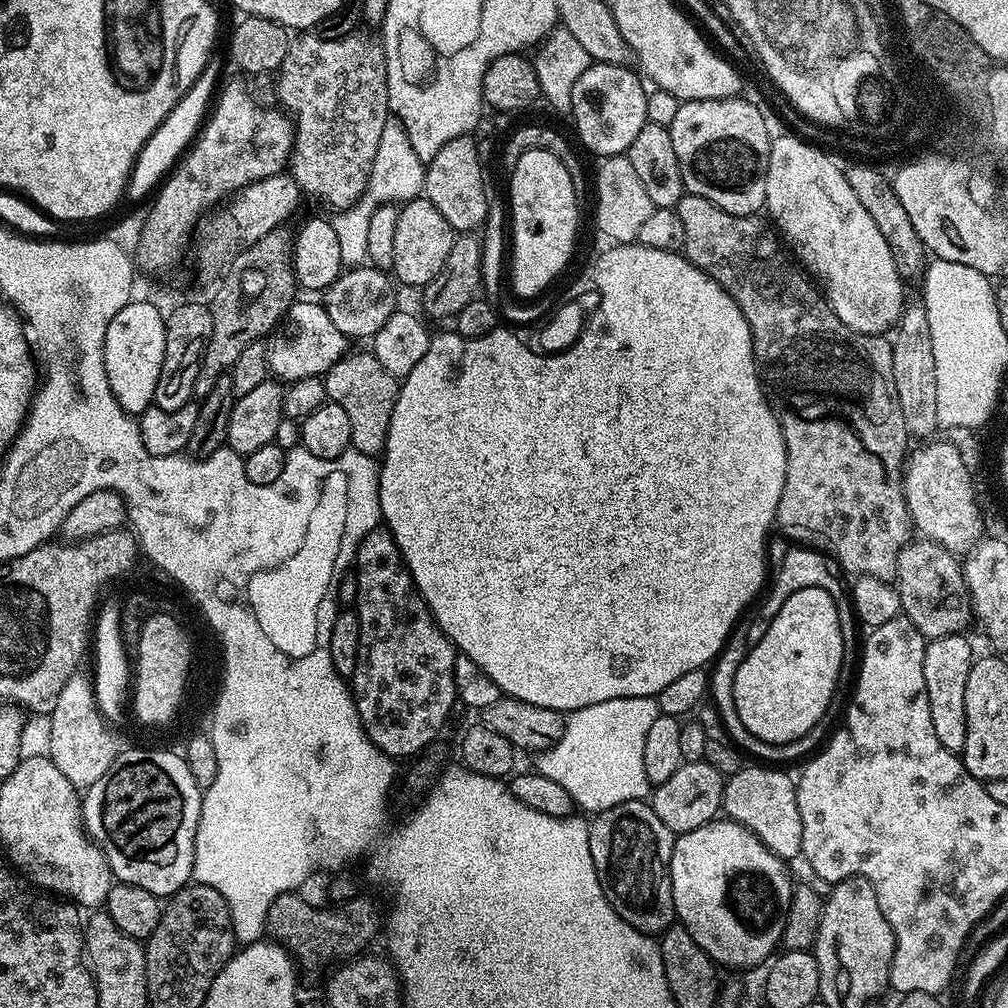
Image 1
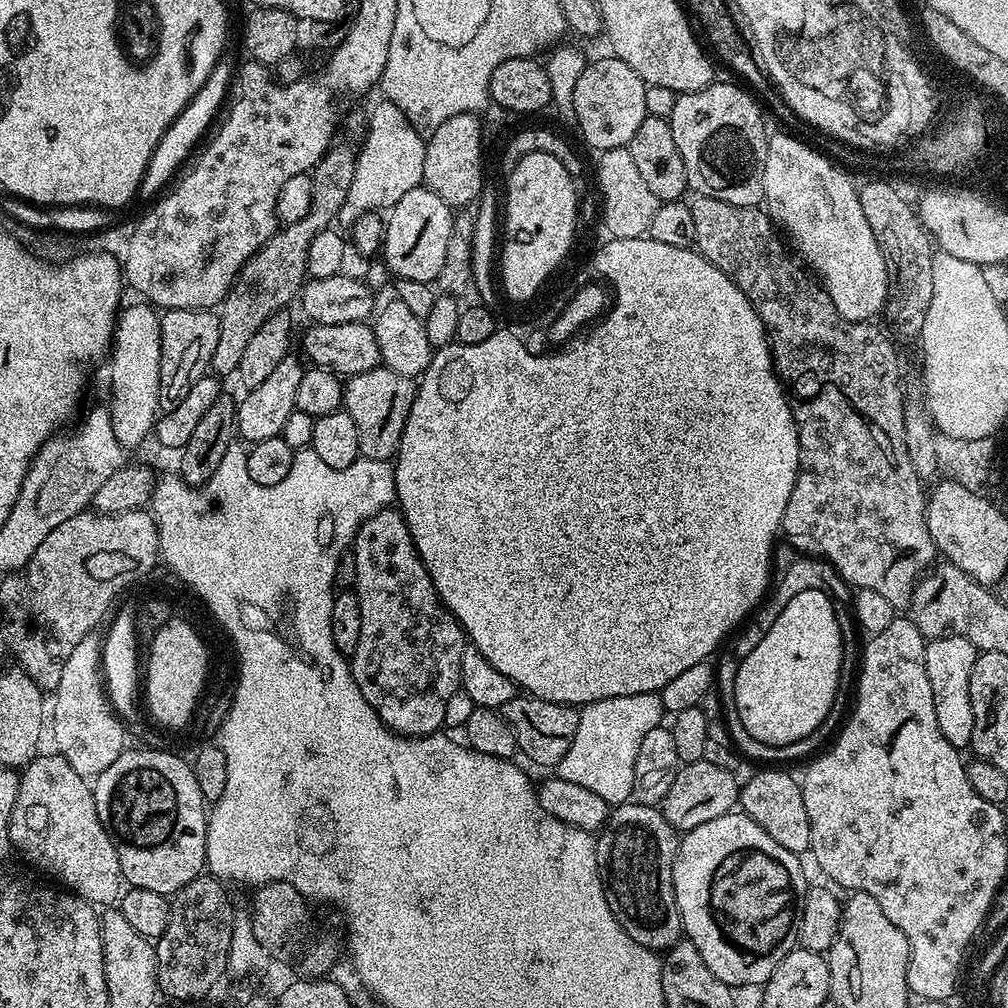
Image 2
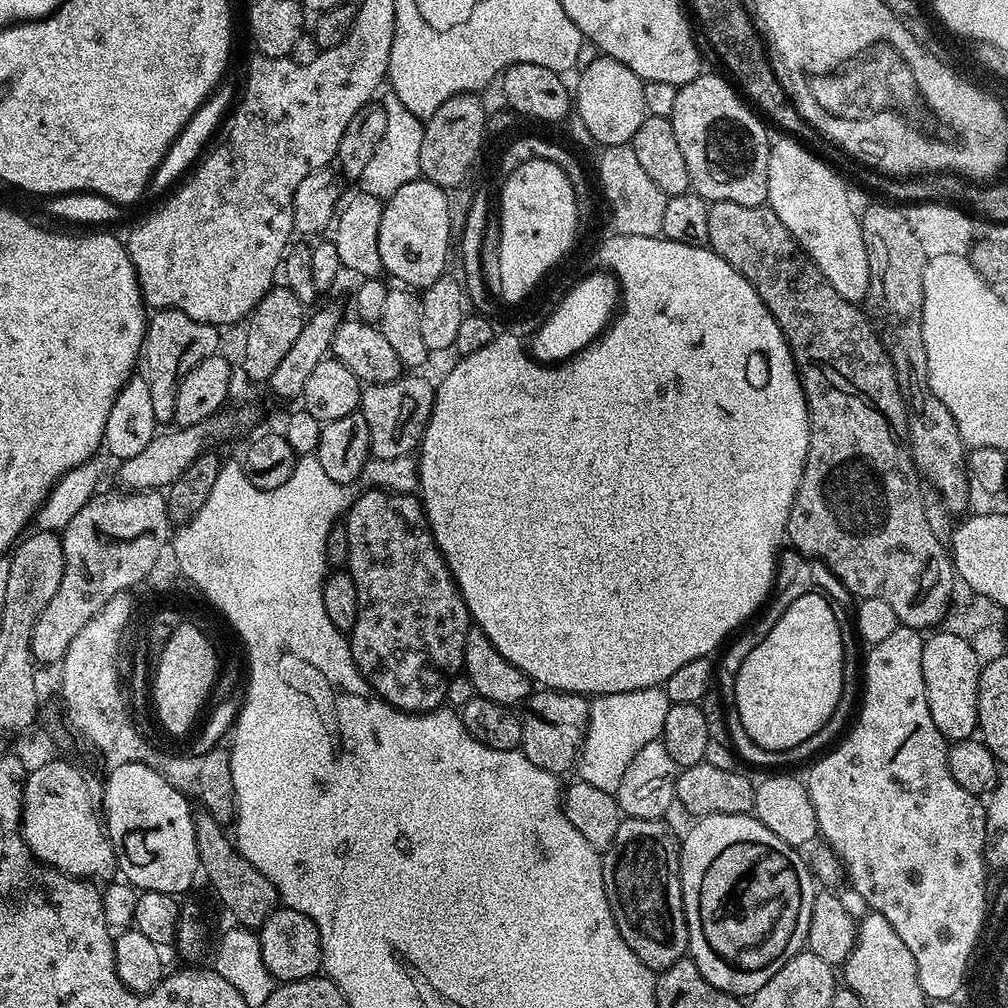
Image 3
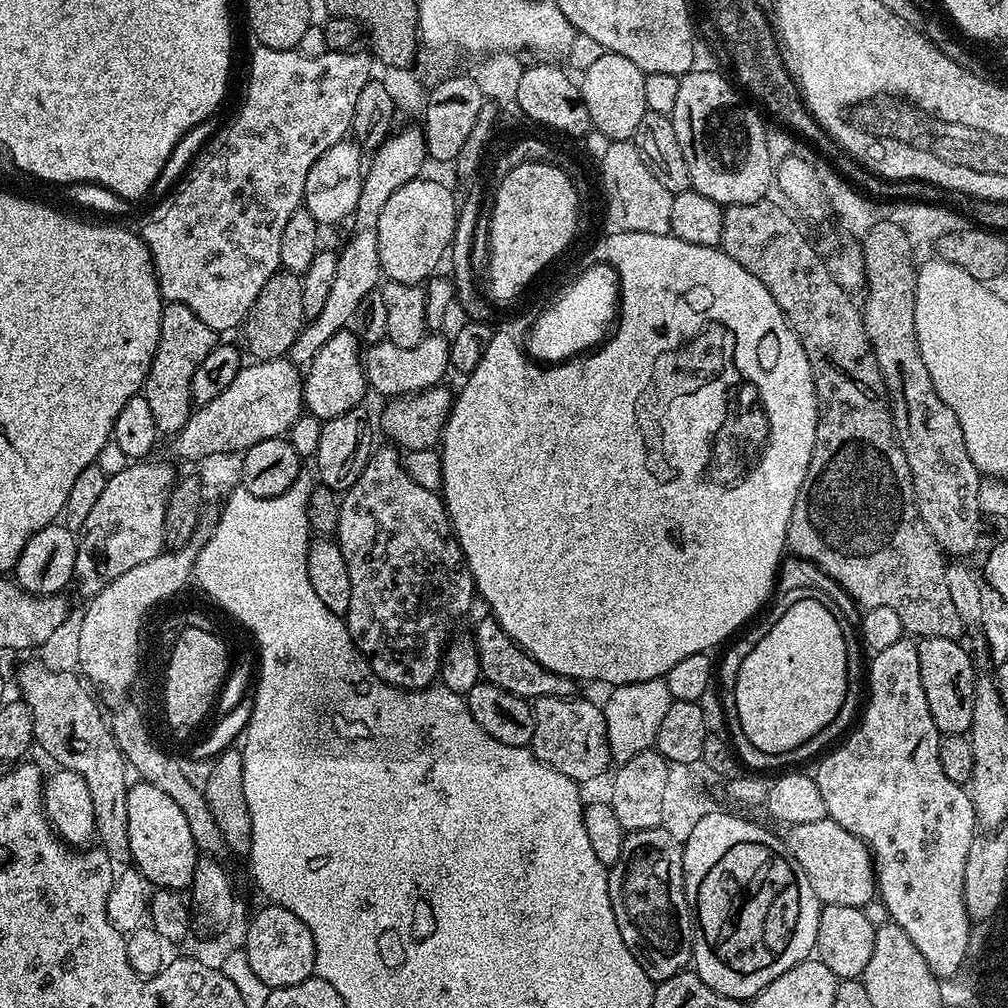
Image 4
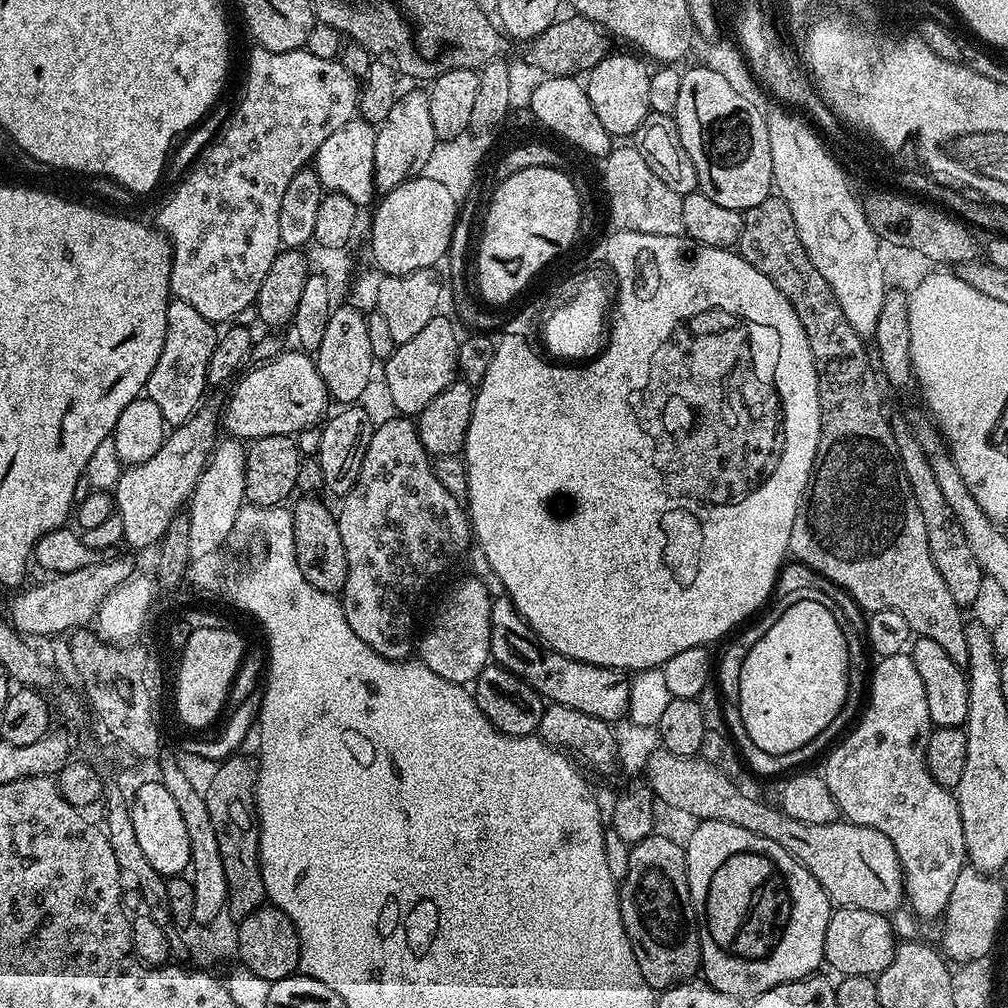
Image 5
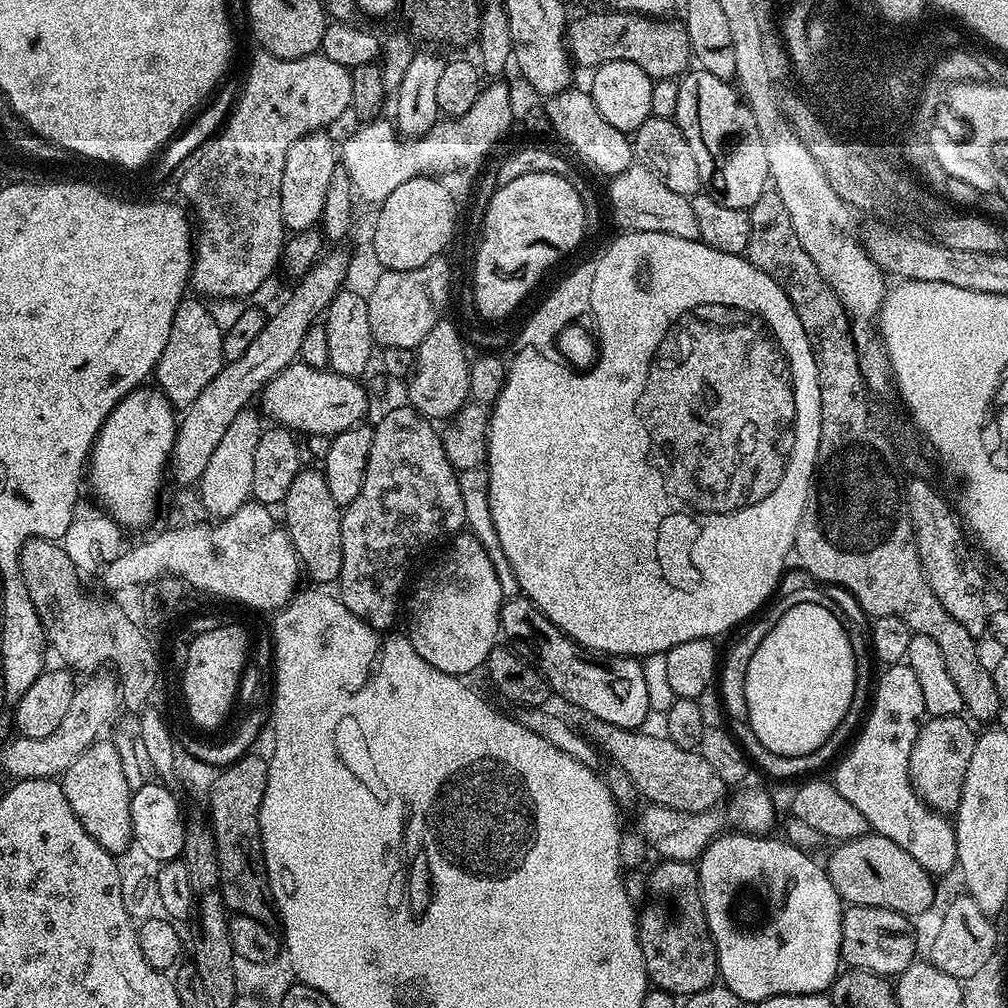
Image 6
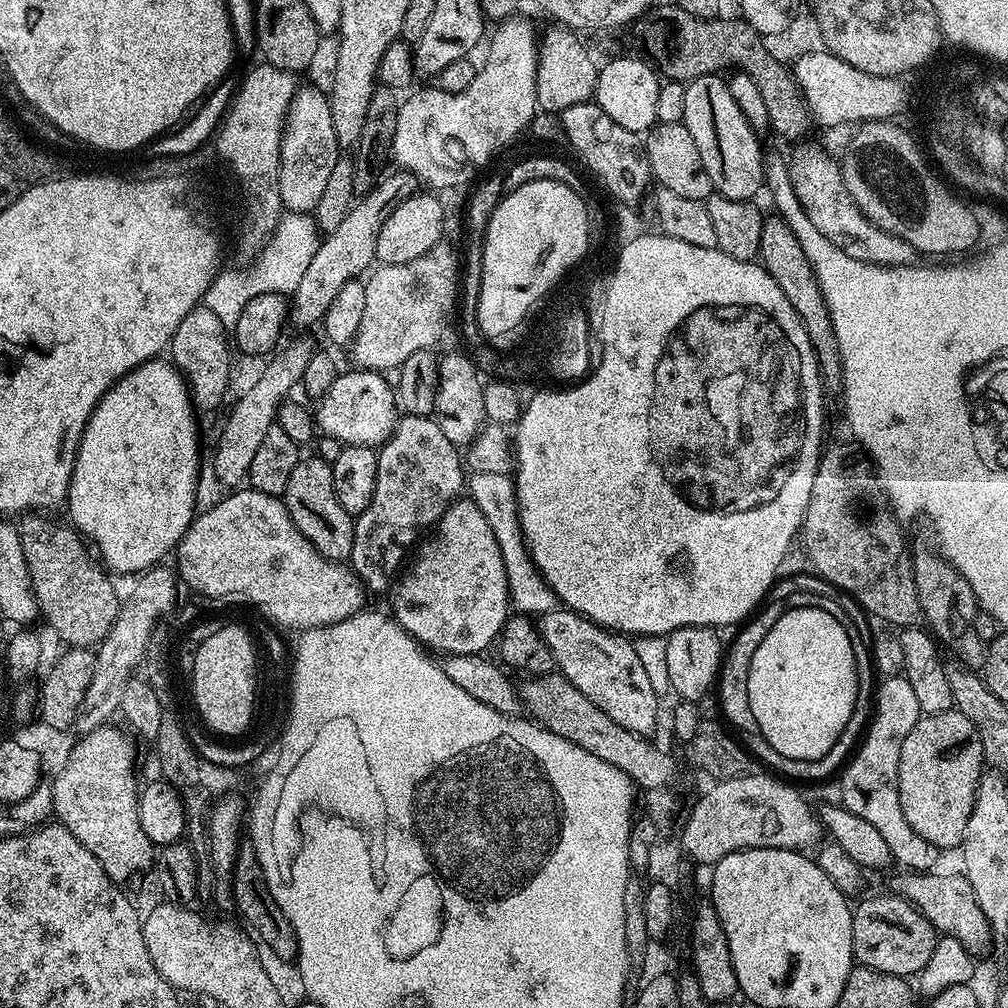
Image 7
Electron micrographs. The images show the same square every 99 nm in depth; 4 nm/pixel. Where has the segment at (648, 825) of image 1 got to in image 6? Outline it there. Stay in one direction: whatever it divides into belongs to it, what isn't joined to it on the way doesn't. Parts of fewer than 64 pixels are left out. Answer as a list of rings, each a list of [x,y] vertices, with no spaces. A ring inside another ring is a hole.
[[[661,859],[658,864],[652,873],[647,873],[647,900],[645,908],[638,912],[642,958],[648,979],[657,989],[687,998],[713,987],[720,971],[700,897],[700,873],[691,863],[682,861]]]

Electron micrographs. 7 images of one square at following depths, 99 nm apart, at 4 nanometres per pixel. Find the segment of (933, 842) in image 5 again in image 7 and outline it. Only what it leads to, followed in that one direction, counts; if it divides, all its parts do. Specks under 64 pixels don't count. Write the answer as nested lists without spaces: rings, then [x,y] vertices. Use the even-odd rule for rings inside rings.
[[[901,674],[879,681],[874,693],[874,715],[854,755],[843,769],[839,799],[843,807],[858,814],[858,818],[870,822],[870,826],[874,826],[874,830],[882,834],[886,846],[890,846],[893,861],[897,865],[900,863],[901,869],[931,872],[937,867],[936,863],[942,856],[941,849],[926,842],[926,838],[922,838],[922,834],[918,834],[914,826],[906,822],[906,814],[902,814],[902,802],[898,798],[898,754],[902,750],[906,734],[914,730],[921,715],[918,697],[915,696],[907,678]]]

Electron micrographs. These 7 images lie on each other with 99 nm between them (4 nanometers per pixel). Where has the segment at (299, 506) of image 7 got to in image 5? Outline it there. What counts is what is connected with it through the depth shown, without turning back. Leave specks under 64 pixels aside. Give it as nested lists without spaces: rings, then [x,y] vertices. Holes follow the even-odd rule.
[[[301,495],[296,505],[291,505],[292,525],[294,526],[294,554],[298,562],[298,570],[302,570],[302,578],[314,586],[314,590],[322,590],[326,594],[339,597],[346,586],[348,563],[346,550],[342,546],[342,525],[336,516],[318,500],[315,495]]]

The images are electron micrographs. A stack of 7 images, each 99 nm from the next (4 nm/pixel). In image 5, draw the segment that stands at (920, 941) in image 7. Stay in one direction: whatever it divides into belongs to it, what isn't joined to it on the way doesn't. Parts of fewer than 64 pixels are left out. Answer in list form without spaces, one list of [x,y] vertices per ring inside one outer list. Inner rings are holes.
[[[840,906],[833,911],[826,926],[824,964],[845,976],[872,976],[886,970],[896,953],[898,937],[892,933],[892,924],[882,912]]]

